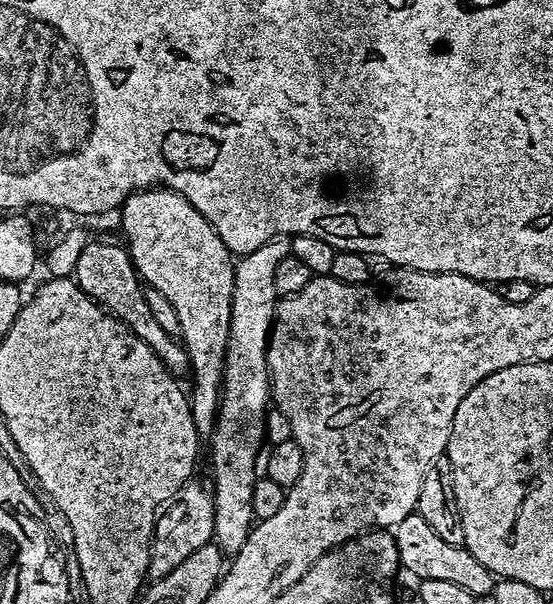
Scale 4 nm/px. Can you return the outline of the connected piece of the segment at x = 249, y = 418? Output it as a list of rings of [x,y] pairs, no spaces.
[[[280,235],[261,248],[242,255],[236,263],[219,411],[215,427],[209,435],[213,470],[211,488],[216,496],[252,496],[257,481],[255,466],[258,448],[263,444],[265,436],[263,415],[271,400],[267,345],[270,342],[275,308],[279,300],[274,287],[274,273],[277,264],[289,253],[291,238],[288,235]]]

